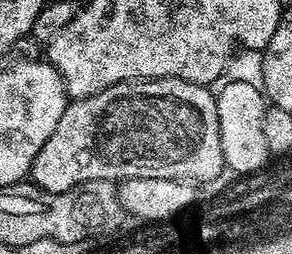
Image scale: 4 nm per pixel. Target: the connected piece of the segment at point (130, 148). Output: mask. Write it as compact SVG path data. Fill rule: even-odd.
M164 76L158 80L128 80L99 94L73 100L63 110L55 134L43 142L33 160L32 183L43 191L66 192L88 180L171 179L188 182L216 181L226 167L221 145L220 116L216 113L217 97L204 84Z

